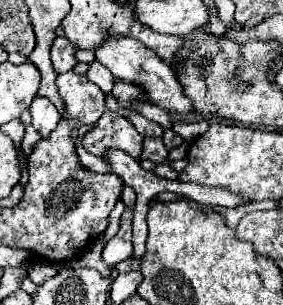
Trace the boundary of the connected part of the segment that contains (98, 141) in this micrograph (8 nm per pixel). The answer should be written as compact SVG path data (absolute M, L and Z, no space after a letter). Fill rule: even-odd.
M106 111L98 119L96 129L84 135L82 145L90 155L96 155L100 159L106 157L108 149L122 149L136 161L140 161L142 141L142 135L134 129L130 121L124 121L124 117L116 111Z

